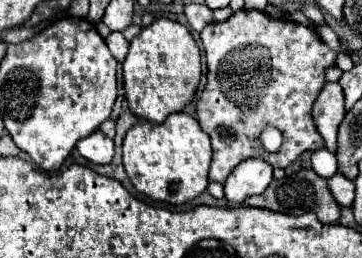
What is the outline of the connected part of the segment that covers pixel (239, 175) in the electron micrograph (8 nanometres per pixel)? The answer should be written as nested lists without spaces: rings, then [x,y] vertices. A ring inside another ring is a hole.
[[[248,159],[238,165],[224,183],[230,203],[244,203],[248,197],[262,193],[272,181],[272,167],[262,159]]]

